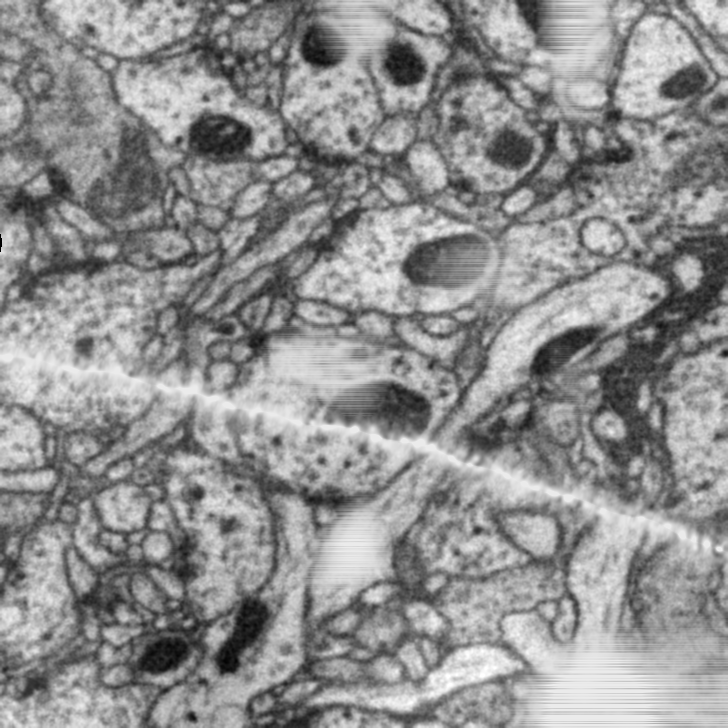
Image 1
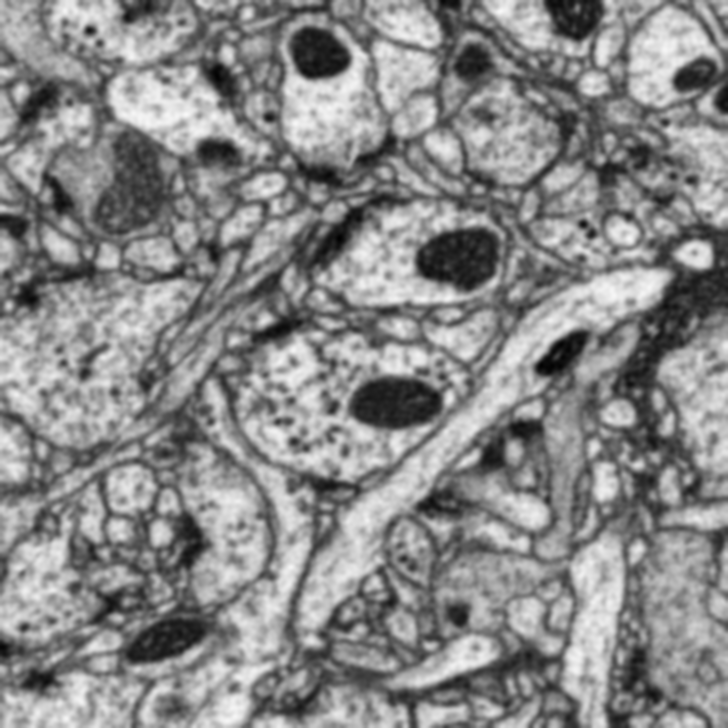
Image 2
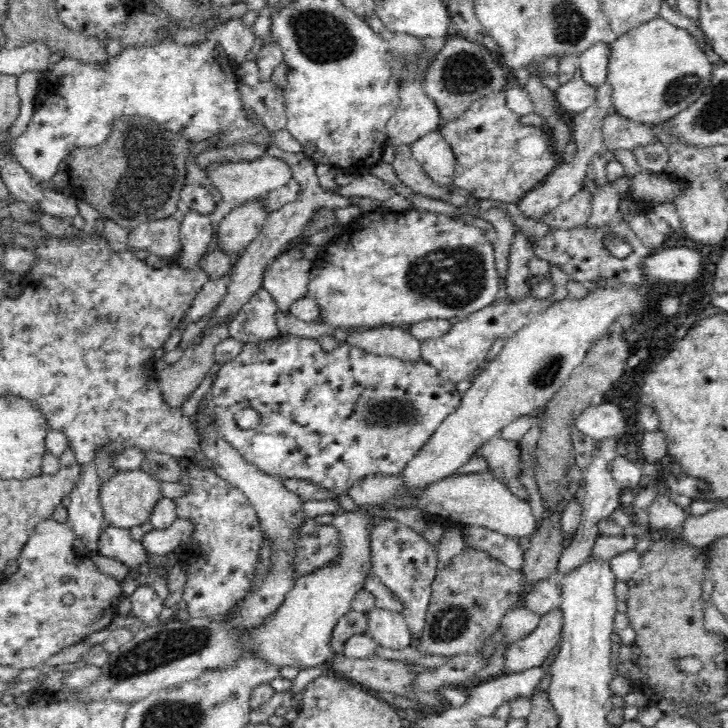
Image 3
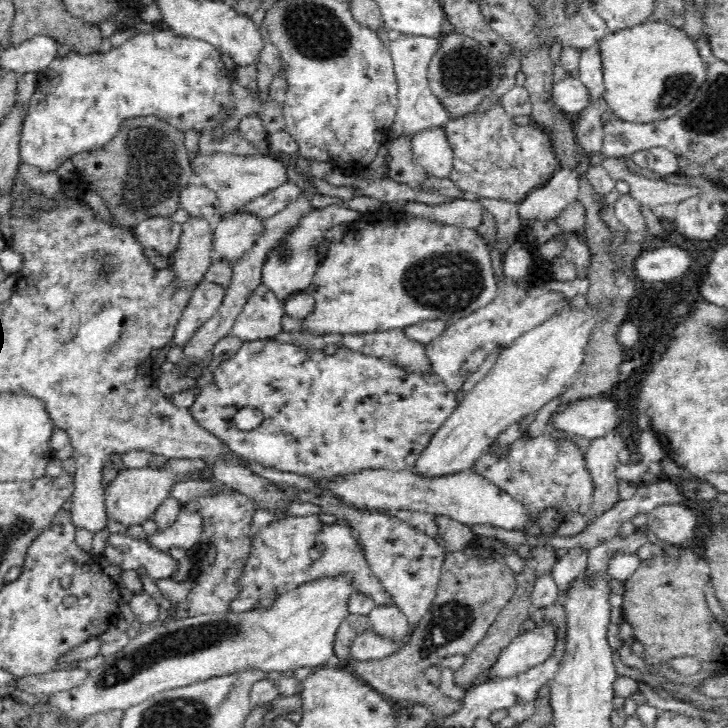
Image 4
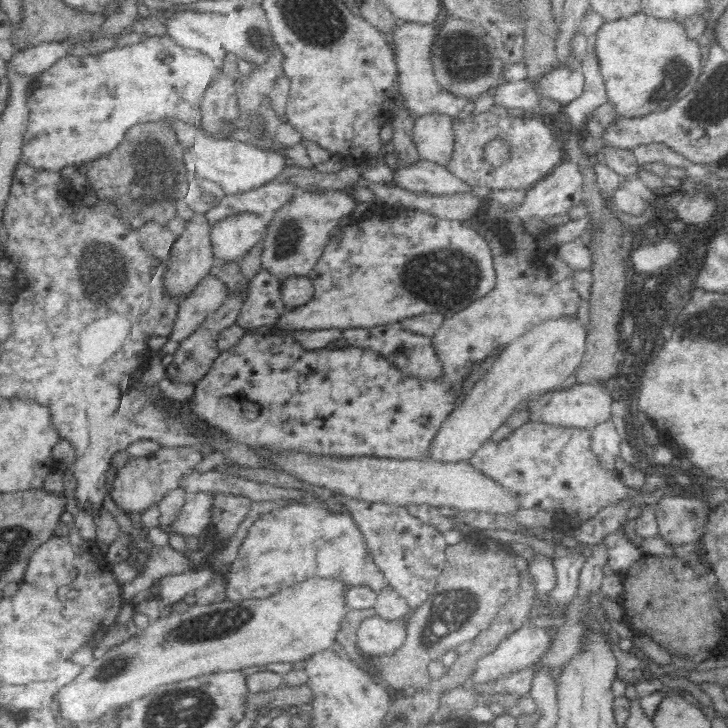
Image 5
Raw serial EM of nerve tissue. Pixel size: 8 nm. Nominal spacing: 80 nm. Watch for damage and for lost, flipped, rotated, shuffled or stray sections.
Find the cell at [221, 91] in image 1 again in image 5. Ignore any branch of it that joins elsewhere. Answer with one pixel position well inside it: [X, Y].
[82, 108]

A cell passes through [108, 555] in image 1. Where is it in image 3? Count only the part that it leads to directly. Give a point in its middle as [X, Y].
[79, 342]

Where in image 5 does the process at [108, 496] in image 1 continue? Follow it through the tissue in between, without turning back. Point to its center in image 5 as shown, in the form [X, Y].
[141, 484]

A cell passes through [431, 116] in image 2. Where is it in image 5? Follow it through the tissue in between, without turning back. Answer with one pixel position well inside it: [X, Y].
[422, 95]

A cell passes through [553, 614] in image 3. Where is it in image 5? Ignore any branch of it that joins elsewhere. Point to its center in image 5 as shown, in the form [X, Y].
[523, 648]

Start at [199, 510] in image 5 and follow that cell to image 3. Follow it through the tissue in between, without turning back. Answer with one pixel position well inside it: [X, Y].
[158, 542]

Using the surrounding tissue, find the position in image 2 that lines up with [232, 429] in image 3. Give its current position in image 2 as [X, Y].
[240, 417]

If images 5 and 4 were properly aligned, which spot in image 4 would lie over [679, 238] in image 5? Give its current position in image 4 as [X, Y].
[677, 247]

